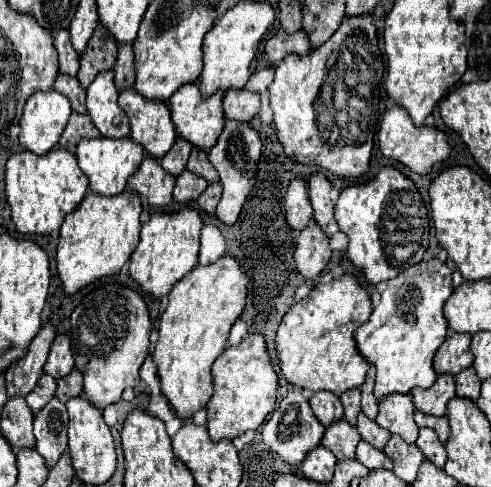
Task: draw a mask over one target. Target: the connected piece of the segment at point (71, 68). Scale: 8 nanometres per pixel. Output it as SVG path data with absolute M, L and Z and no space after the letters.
M58 30L54 34L54 44L58 50L58 60L60 60L60 72L76 76L78 72L78 52L74 50L70 42L70 30Z

